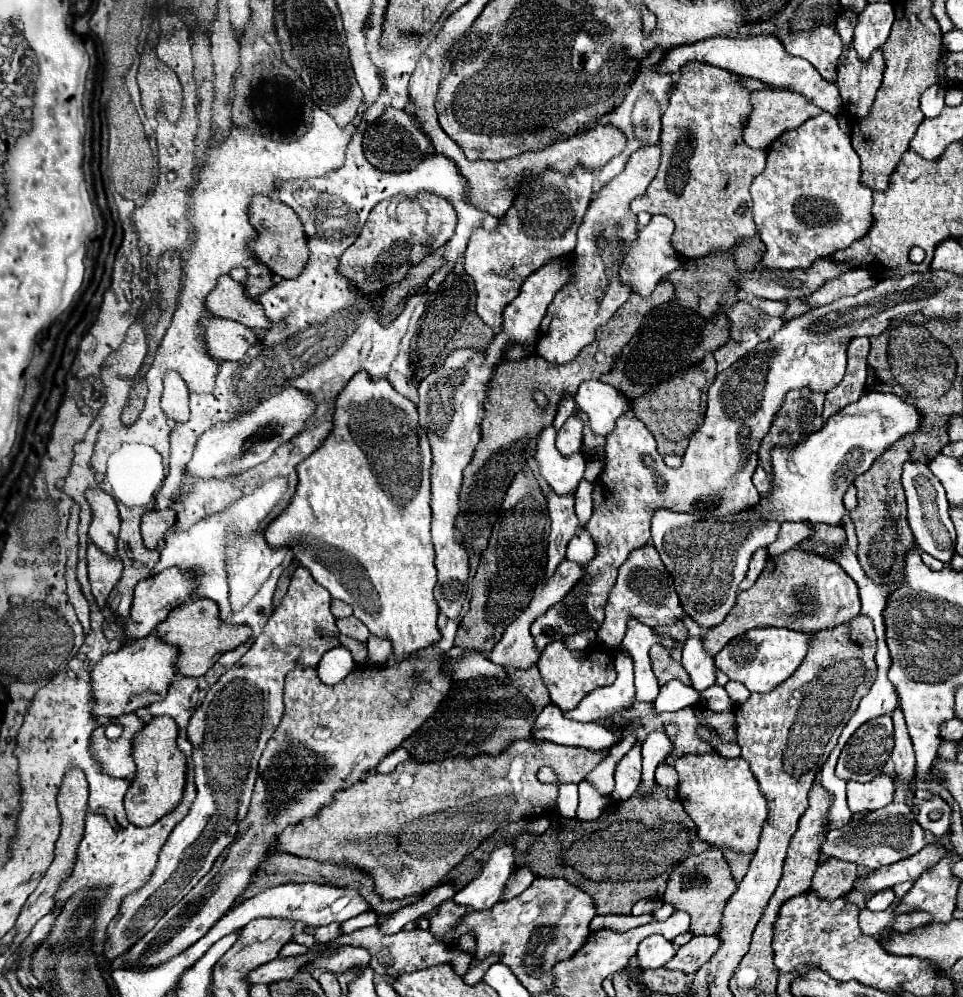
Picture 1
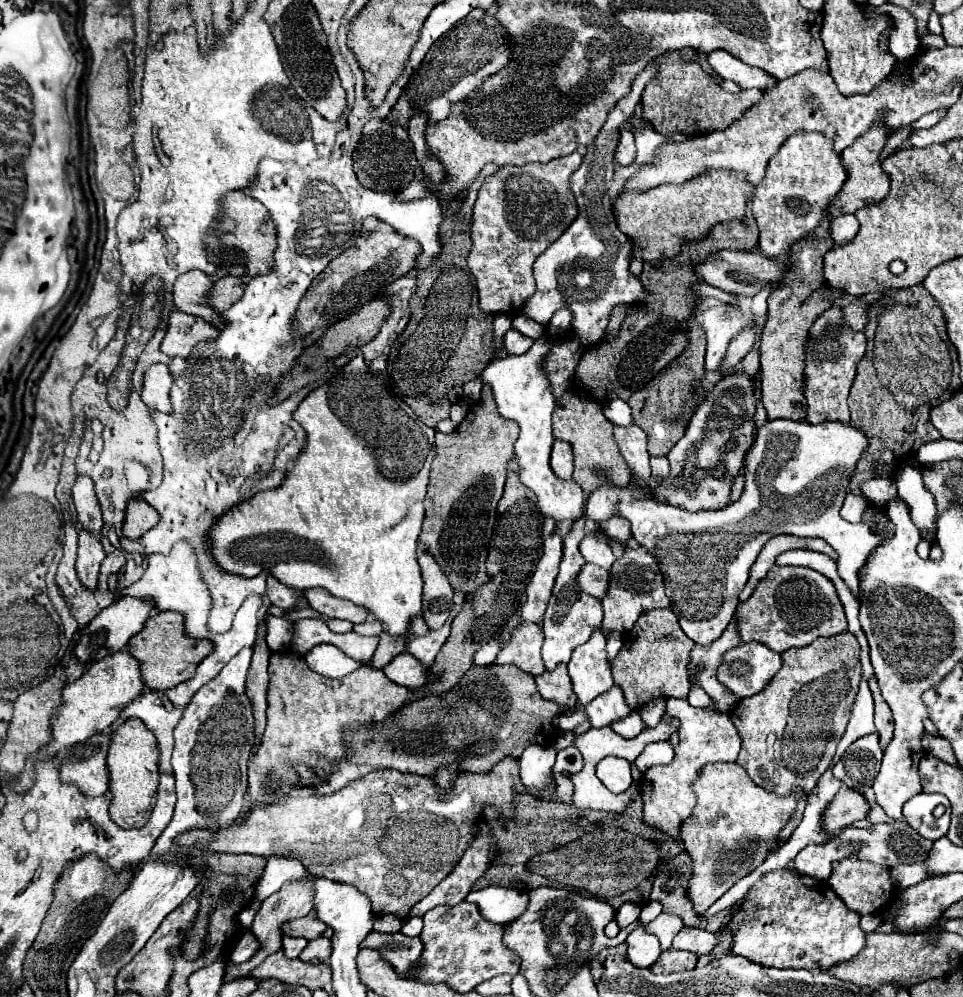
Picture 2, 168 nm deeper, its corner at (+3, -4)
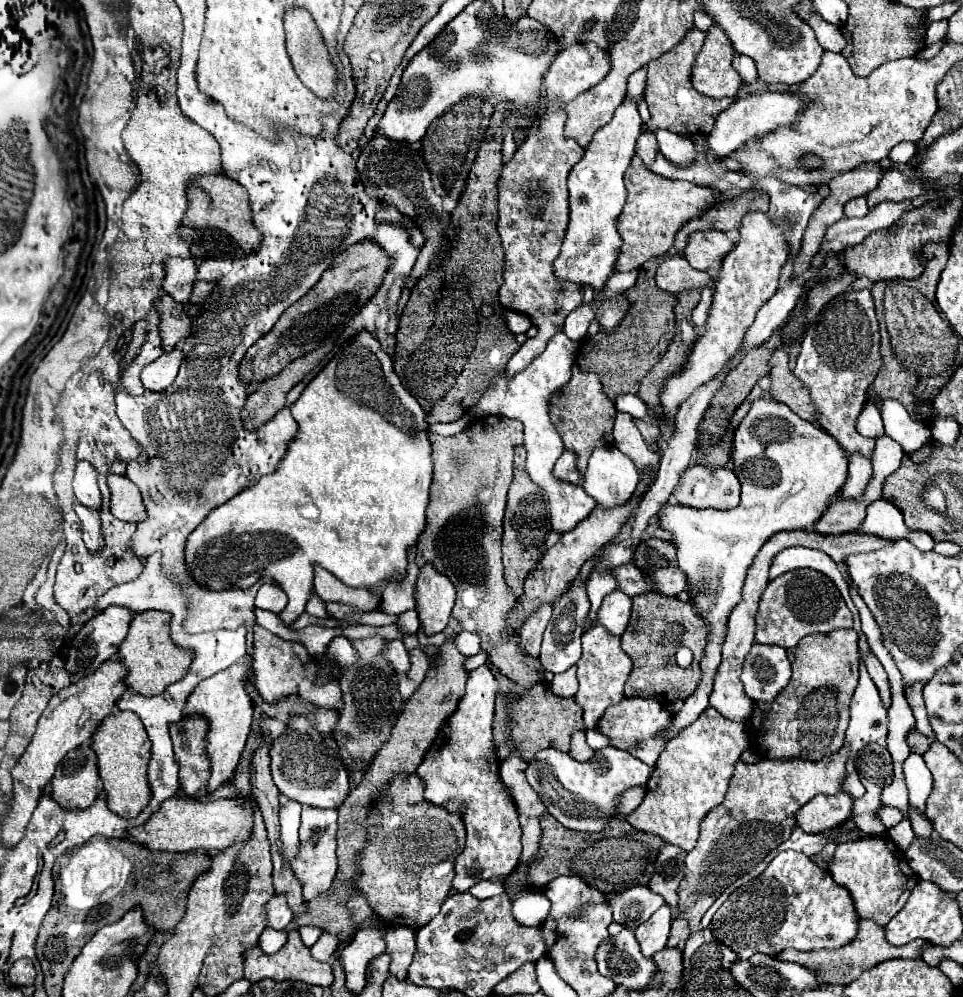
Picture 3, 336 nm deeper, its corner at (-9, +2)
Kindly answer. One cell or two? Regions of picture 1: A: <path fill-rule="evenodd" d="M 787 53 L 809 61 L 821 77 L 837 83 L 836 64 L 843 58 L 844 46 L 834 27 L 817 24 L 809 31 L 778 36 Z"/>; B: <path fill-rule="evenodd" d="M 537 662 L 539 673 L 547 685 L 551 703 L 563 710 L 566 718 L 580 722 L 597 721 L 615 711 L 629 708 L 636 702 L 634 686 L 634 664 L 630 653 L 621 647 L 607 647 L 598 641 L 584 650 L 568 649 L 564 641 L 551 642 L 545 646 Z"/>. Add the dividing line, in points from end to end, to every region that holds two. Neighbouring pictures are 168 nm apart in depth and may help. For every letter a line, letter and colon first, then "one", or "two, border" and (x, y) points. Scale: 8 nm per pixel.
A: one
B: two, border (621, 648), (614, 657), (614, 680), (606, 686), (593, 689), (574, 708), (564, 713)

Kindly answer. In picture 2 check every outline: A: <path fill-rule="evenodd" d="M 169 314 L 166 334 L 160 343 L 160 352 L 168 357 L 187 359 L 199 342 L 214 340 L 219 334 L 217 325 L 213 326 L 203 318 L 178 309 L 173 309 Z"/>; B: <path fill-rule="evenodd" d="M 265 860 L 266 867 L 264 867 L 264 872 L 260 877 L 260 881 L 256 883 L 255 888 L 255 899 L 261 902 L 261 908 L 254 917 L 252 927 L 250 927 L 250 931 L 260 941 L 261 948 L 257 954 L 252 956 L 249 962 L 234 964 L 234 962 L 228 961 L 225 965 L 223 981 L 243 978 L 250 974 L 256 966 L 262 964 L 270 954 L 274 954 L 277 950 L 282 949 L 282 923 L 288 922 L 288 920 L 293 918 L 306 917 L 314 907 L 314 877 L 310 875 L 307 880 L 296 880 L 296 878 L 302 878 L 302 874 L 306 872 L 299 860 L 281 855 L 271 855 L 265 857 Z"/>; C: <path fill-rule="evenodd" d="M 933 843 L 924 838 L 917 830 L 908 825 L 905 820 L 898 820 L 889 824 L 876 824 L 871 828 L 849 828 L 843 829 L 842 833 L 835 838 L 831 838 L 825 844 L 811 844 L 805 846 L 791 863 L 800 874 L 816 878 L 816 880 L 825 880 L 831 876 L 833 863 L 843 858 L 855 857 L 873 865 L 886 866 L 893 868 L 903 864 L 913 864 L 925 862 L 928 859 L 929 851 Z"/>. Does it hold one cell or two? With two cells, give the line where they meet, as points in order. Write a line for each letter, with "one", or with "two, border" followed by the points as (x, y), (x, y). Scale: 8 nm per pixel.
A: one
B: two, border (296, 880), (288, 880), (261, 903)
C: one

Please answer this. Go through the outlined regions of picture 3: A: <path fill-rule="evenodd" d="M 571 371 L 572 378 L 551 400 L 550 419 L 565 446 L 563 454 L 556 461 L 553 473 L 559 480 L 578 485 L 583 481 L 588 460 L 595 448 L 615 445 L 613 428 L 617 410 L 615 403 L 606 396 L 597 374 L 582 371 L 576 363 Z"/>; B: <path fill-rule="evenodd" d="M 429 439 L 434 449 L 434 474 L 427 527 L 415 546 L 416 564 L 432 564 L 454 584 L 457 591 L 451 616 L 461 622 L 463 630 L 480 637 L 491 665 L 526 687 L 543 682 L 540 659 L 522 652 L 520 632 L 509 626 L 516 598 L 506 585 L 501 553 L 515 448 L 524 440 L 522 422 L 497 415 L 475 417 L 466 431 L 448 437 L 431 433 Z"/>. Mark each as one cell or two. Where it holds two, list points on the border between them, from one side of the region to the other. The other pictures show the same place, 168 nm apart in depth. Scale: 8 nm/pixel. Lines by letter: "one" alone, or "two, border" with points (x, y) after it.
A: two, border (565, 449), (570, 449), (576, 455), (575, 468), (582, 475)
B: one

